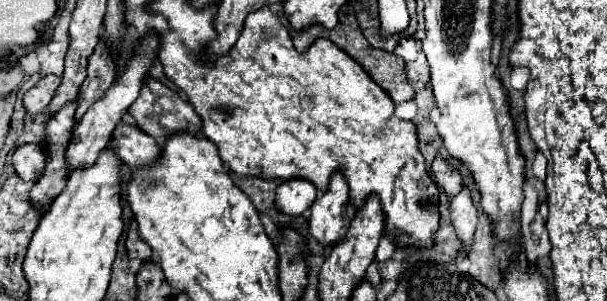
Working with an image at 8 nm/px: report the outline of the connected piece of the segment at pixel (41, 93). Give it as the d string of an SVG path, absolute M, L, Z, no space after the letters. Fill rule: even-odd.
M46 76L44 80L40 80L34 88L30 88L26 94L24 94L24 108L30 112L30 114L40 114L46 110L46 106L50 104L52 96L54 96L54 90L58 88L60 84L60 78L58 76Z

